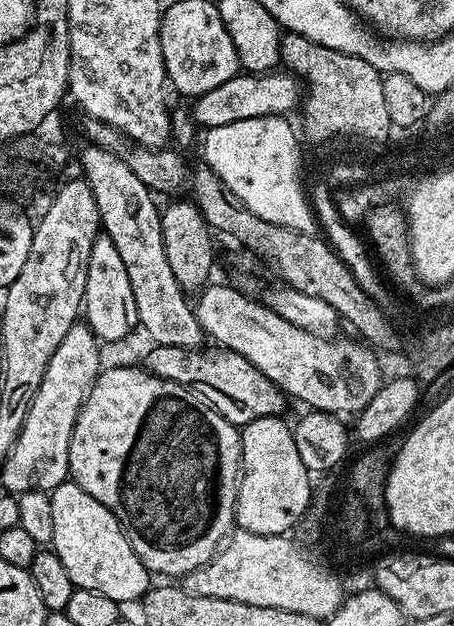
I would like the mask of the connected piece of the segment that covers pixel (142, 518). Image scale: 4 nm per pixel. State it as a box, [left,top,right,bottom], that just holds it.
[69,366,241,576]

